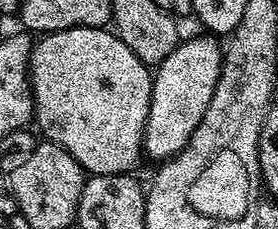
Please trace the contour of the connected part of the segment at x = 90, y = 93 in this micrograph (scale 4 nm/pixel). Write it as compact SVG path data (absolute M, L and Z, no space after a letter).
M79 26L69 30L55 30L53 34L43 35L39 41L33 45L32 59L28 61L28 73L32 80L34 122L35 125L40 125L40 130L44 133L43 137L49 142L55 142L57 146L61 146L66 152L70 152L70 156L74 156L74 160L78 160L80 167L89 175L126 174L135 171L136 161L142 158L144 149L144 129L146 128L146 120L150 112L153 71L145 66L142 60L138 60L138 56L134 56L134 52L130 52L130 48L126 48L123 40L108 28Z

